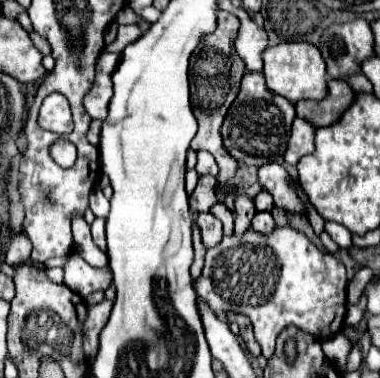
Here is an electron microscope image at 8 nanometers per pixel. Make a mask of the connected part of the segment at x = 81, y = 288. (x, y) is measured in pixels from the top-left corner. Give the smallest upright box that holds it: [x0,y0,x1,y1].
[63,252,111,296]

